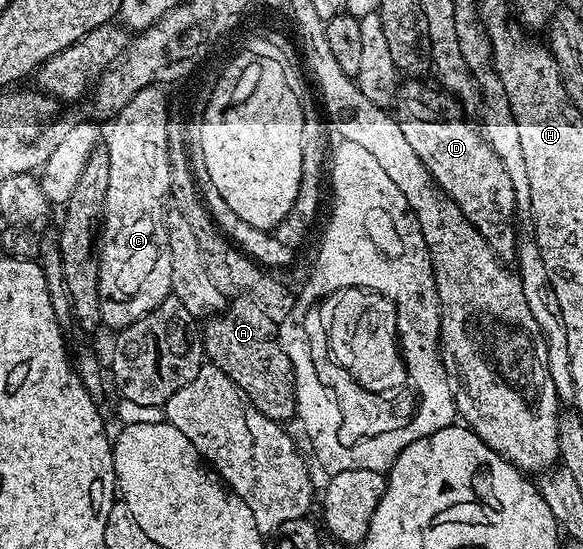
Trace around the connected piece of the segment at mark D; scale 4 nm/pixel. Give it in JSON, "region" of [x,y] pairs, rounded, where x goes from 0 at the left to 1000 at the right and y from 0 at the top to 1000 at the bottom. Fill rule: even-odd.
{"region":[[[719,144],[700,146],[705,149],[690,157],[681,184],[681,215],[703,266],[744,322],[744,335],[791,377],[798,399],[825,421],[849,463],[864,477],[882,477],[894,424],[882,410],[887,383],[873,311],[866,311],[859,290],[835,262],[827,240],[787,208],[789,193],[772,175],[753,177],[751,160],[738,162],[712,146]]]}

